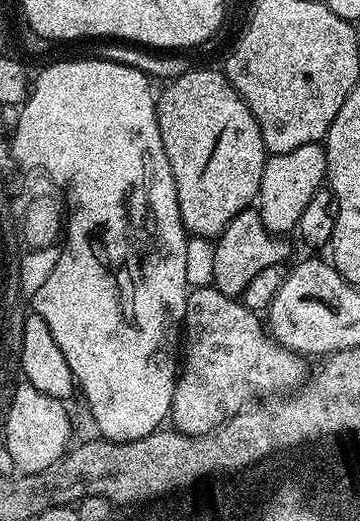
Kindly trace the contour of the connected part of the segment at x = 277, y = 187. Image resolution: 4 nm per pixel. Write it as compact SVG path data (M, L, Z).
M322 143L300 145L300 149L292 149L292 153L270 155L264 165L264 173L260 177L260 189L256 200L256 210L264 225L274 235L289 236L297 228L308 201L323 190L326 183L327 154Z

